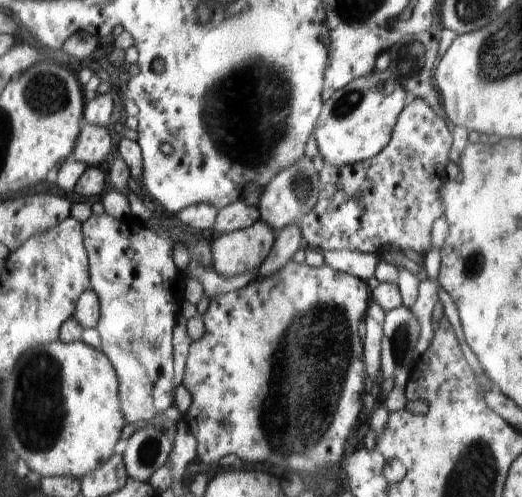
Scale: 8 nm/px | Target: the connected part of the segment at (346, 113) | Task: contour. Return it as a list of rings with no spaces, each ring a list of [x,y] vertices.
[[[381,66],[370,74],[355,78],[324,103],[314,136],[325,162],[334,165],[356,164],[376,157],[391,141],[393,130],[404,111],[407,92],[389,70],[379,70]]]

